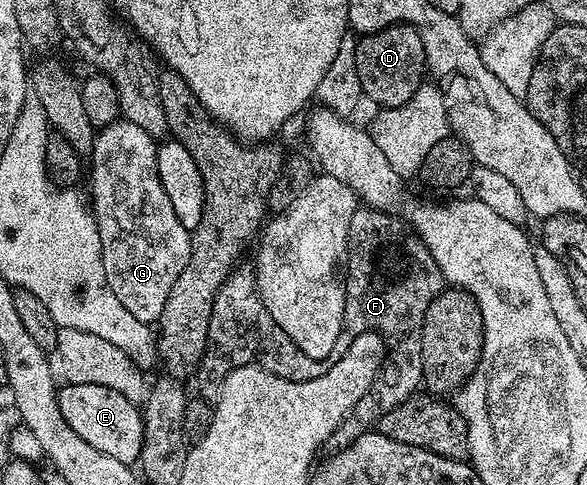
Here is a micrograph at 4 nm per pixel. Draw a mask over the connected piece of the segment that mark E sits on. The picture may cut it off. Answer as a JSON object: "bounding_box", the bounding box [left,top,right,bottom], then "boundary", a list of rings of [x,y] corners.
{"bounding_box":[57,383,143,464],"boundary":[[[71,383],[66,386],[60,386],[57,394],[61,417],[65,417],[69,429],[83,441],[89,441],[93,449],[101,449],[101,453],[109,453],[109,457],[117,457],[122,463],[134,464],[143,444],[143,413],[137,404],[105,385]]]}

